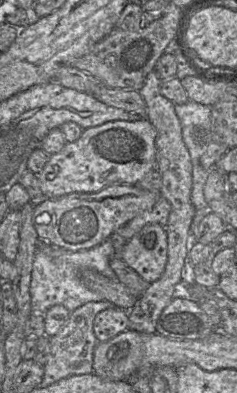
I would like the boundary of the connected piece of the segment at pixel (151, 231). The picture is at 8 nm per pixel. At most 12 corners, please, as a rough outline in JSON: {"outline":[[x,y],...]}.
{"outline":[[145,225],[121,259],[148,283],[168,260],[166,227]]}

